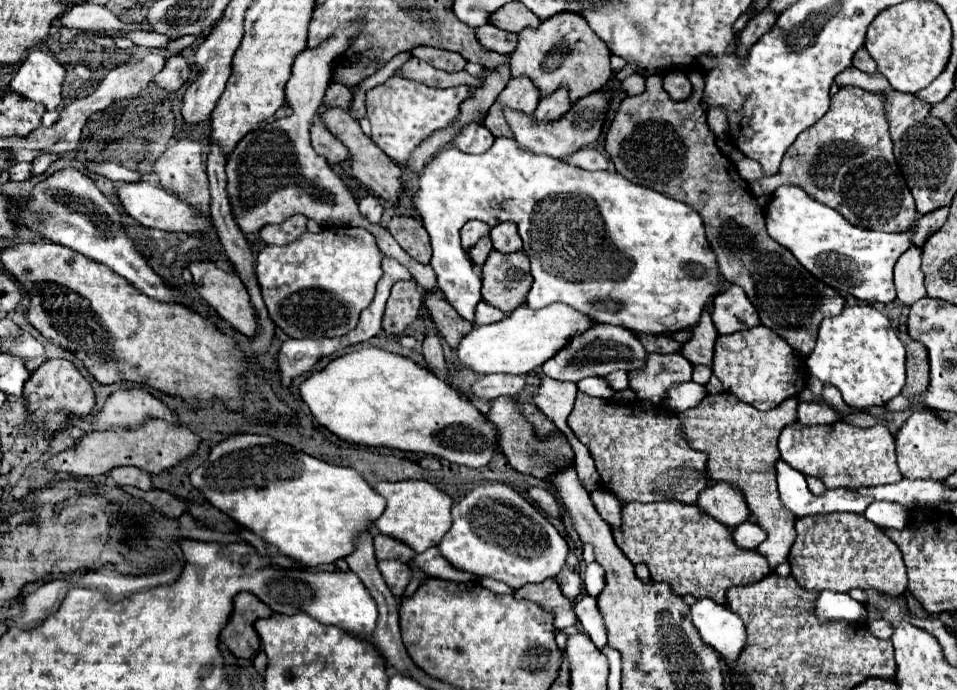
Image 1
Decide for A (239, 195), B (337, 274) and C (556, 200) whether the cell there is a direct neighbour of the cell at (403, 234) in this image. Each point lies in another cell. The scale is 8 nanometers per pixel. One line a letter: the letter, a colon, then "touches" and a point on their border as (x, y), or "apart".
A: touches (403, 248)
B: apart
C: touches (427, 233)

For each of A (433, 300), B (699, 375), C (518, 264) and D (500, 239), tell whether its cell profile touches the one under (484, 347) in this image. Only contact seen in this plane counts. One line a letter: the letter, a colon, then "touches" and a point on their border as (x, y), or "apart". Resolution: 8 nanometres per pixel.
A: touches (463, 337)
B: apart
C: touches (515, 308)
D: apart

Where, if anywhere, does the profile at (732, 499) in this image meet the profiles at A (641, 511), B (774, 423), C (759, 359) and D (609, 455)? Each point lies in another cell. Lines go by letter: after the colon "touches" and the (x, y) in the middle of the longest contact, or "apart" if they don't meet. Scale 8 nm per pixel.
A: touches (713, 517)
B: touches (738, 489)
C: apart
D: touches (701, 491)

